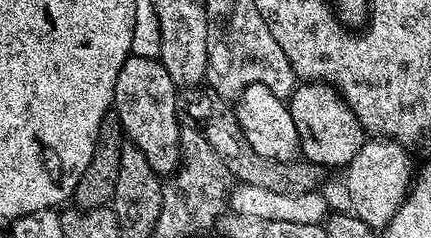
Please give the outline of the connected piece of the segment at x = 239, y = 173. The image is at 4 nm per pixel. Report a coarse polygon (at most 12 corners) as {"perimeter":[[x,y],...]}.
{"perimeter":[[233,113],[204,125],[208,144],[239,183],[283,196],[318,190],[323,167],[273,162],[244,140]]}

